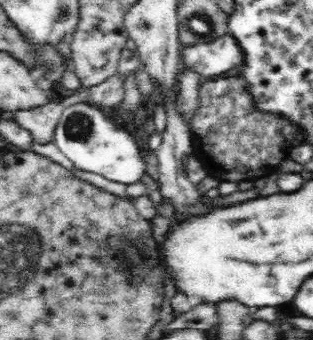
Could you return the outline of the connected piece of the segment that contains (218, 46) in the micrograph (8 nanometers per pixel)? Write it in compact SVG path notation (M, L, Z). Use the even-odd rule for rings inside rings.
M231 34L212 39L199 46L183 47L182 64L202 74L203 78L217 77L232 68L243 66L244 53Z

